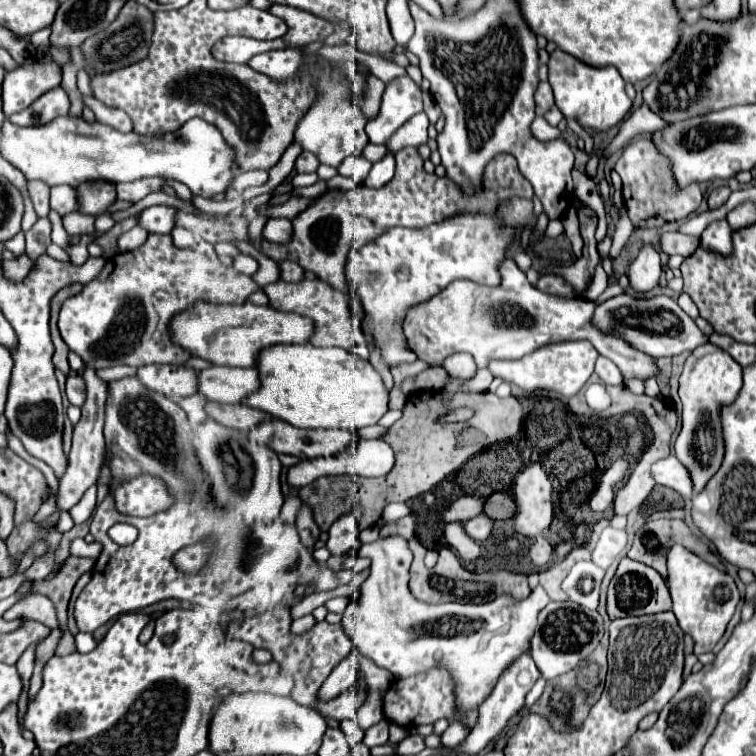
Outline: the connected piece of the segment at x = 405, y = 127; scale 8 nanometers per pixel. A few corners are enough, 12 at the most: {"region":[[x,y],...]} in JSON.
{"region":[[412,116],[386,142],[388,154],[428,140],[428,116]]}

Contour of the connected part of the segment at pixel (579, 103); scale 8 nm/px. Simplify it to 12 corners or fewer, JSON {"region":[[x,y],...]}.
{"region":[[562,50],[548,62],[556,106],[606,132],[632,108],[614,66]]}

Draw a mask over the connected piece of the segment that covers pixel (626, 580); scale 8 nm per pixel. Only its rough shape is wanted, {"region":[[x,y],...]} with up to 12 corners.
{"region":[[622,558],[608,586],[610,620],[672,608],[654,568]]}

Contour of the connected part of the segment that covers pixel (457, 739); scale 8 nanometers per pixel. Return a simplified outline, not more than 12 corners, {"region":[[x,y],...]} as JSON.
{"region":[[460,722],[440,734],[442,746],[458,746],[468,734]]}

